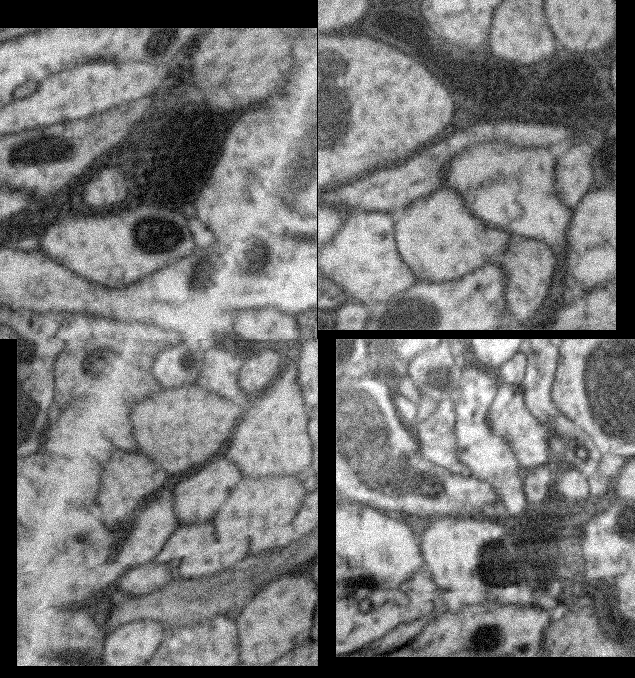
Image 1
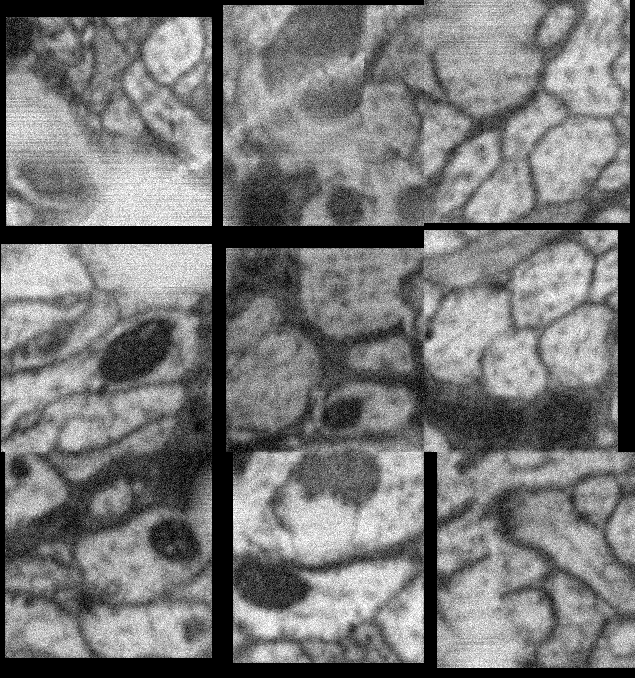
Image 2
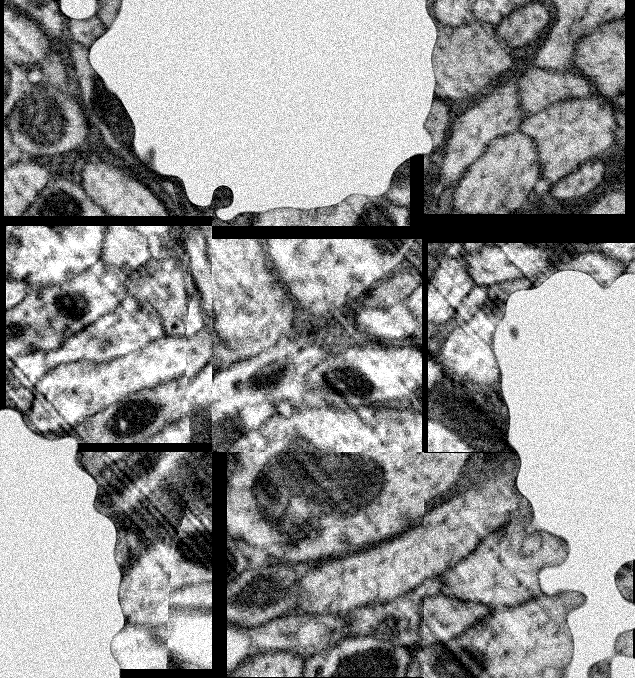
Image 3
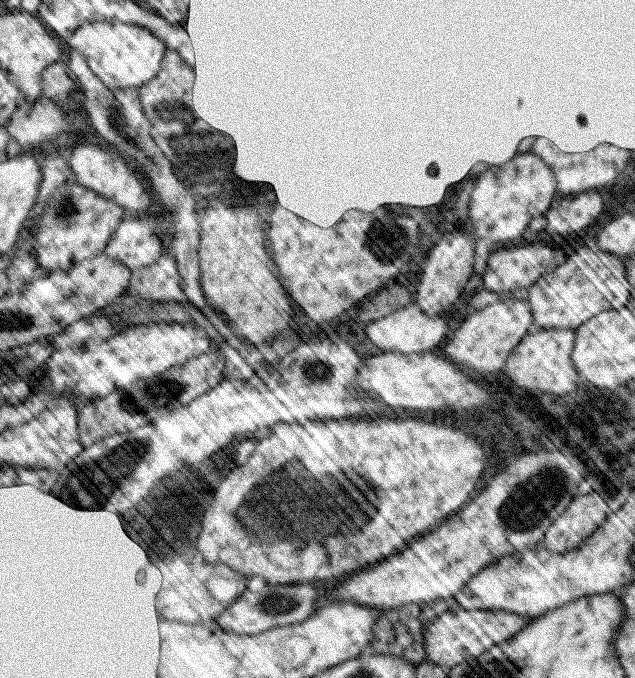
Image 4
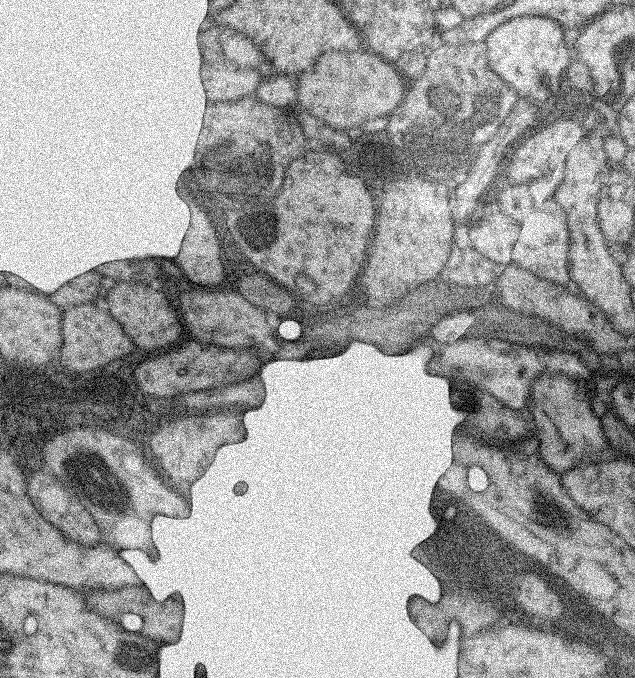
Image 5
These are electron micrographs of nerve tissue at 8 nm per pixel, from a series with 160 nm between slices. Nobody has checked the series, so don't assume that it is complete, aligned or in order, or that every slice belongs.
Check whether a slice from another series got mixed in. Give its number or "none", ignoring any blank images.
none

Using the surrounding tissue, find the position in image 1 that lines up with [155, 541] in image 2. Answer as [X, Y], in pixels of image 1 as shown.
[146, 246]

